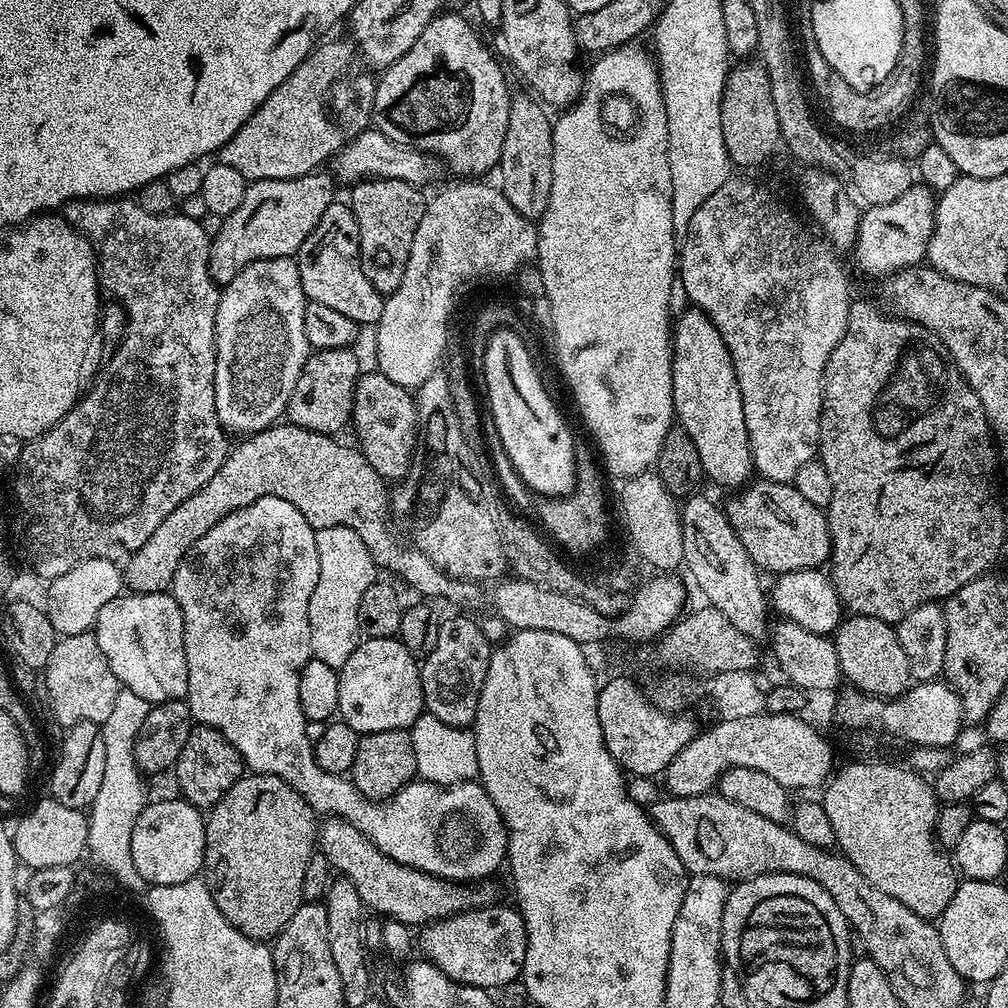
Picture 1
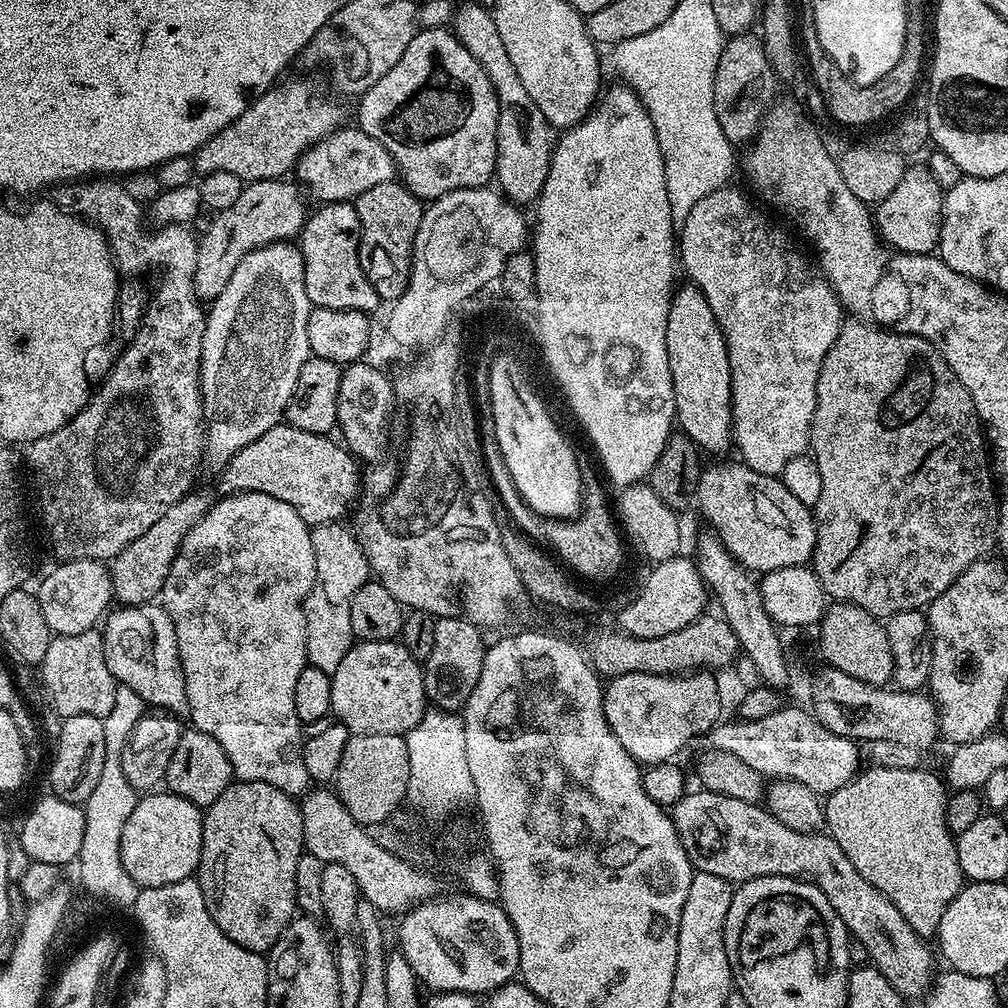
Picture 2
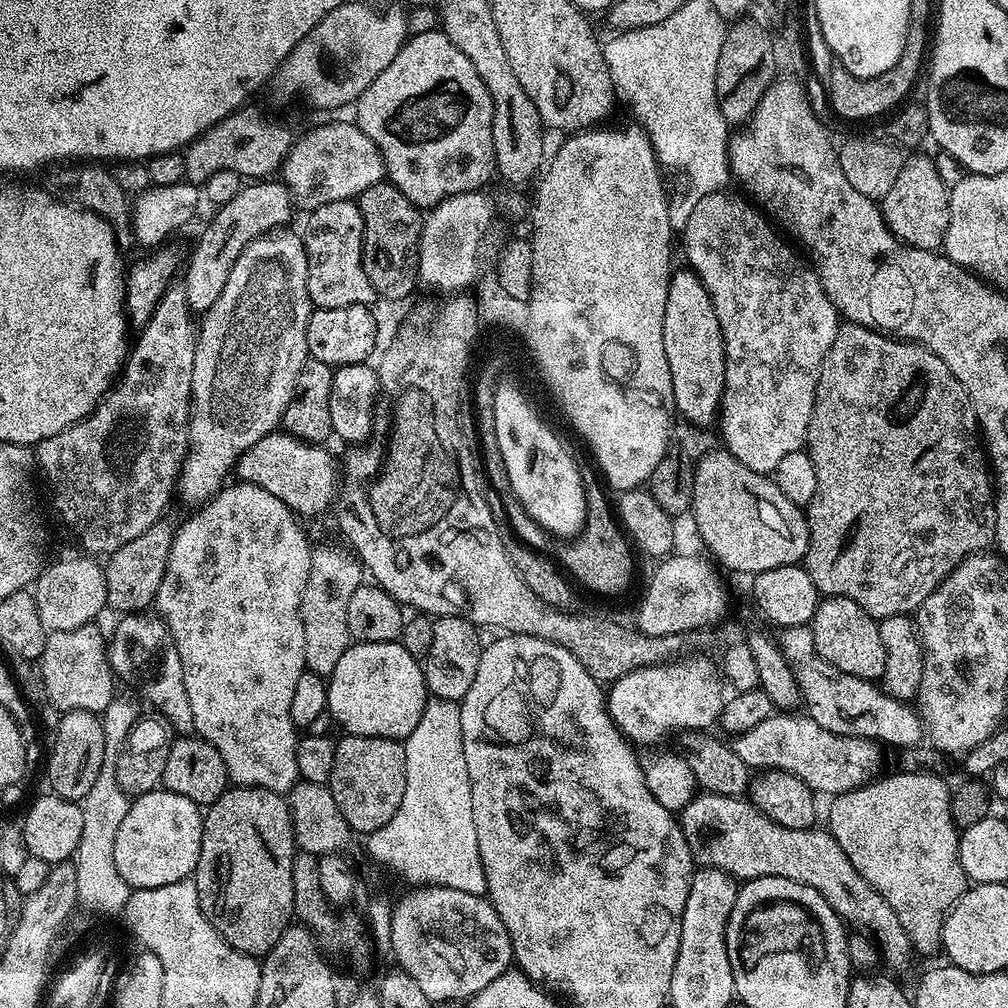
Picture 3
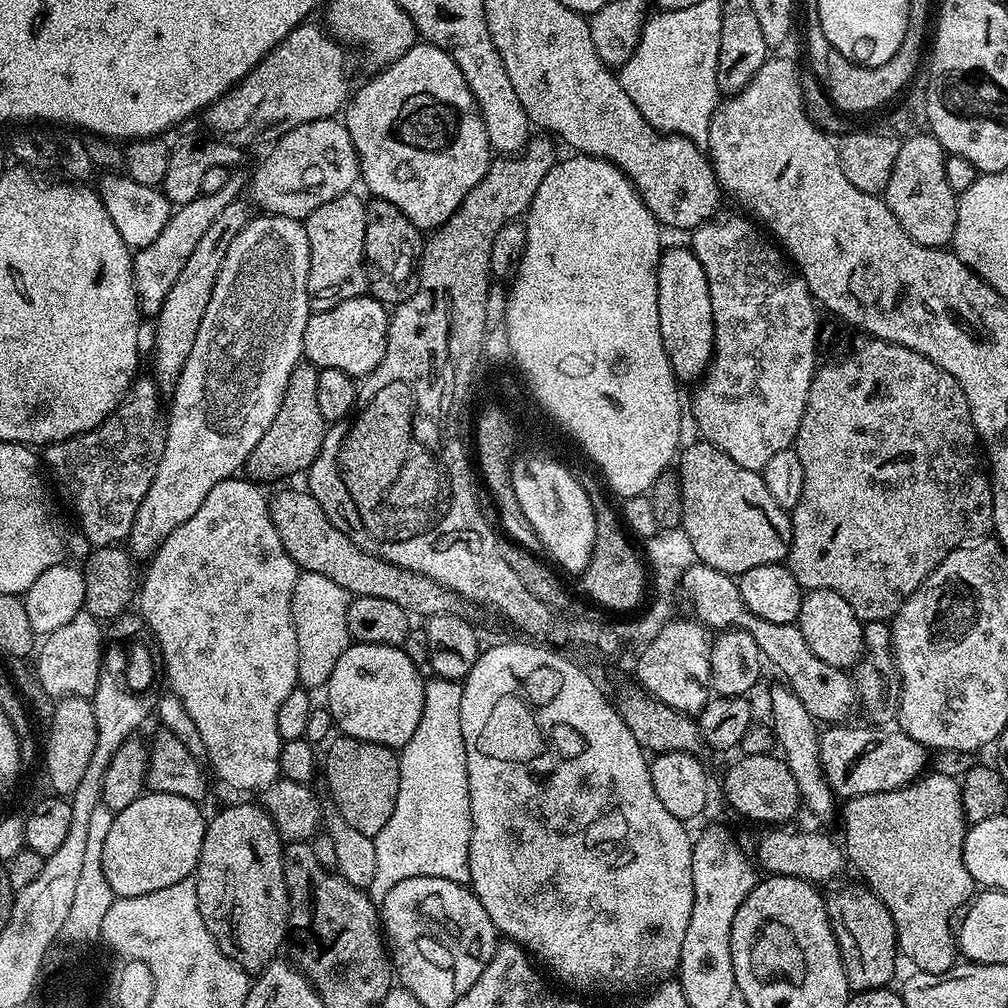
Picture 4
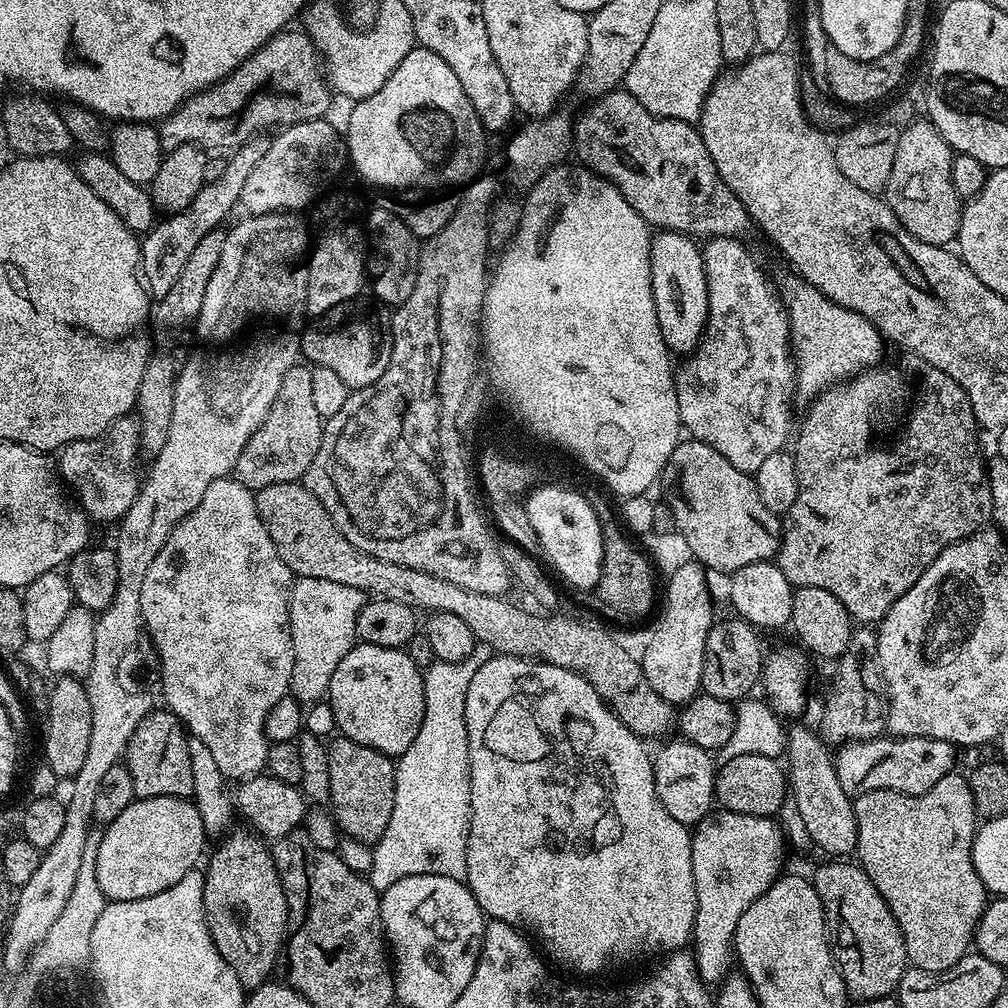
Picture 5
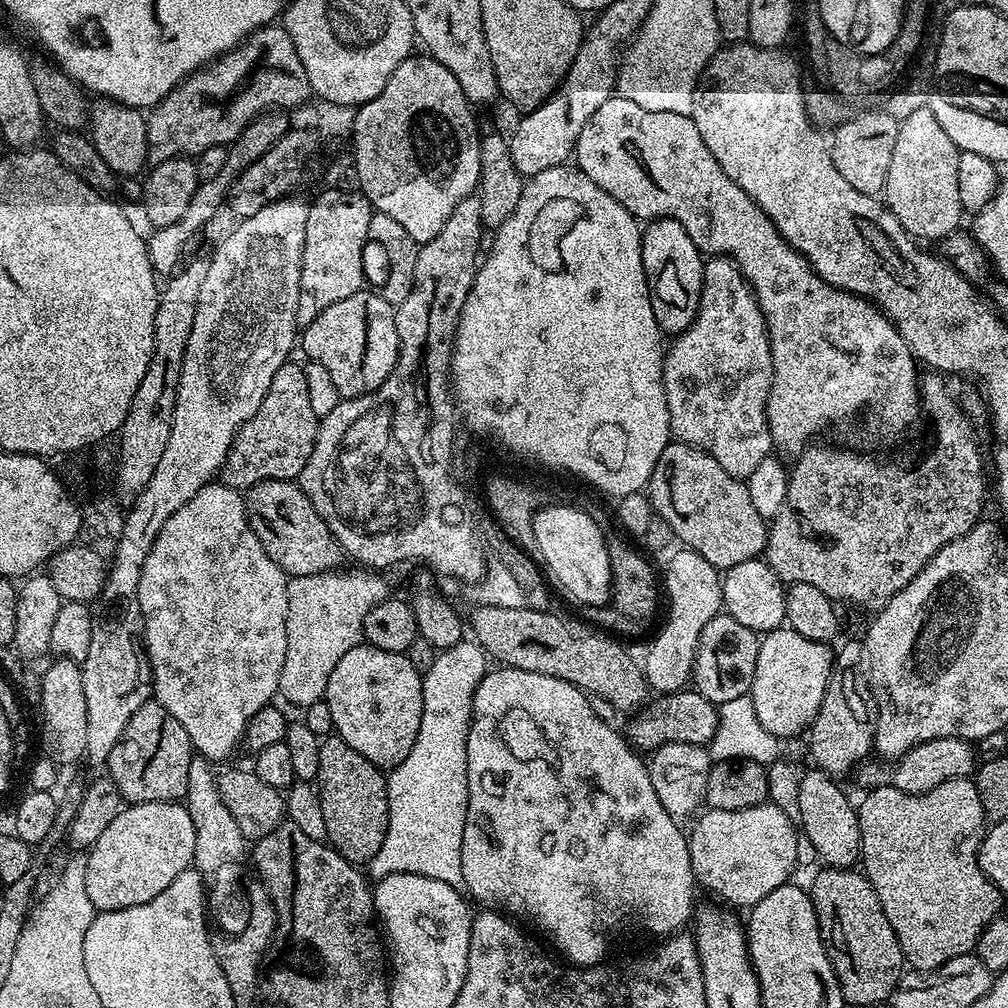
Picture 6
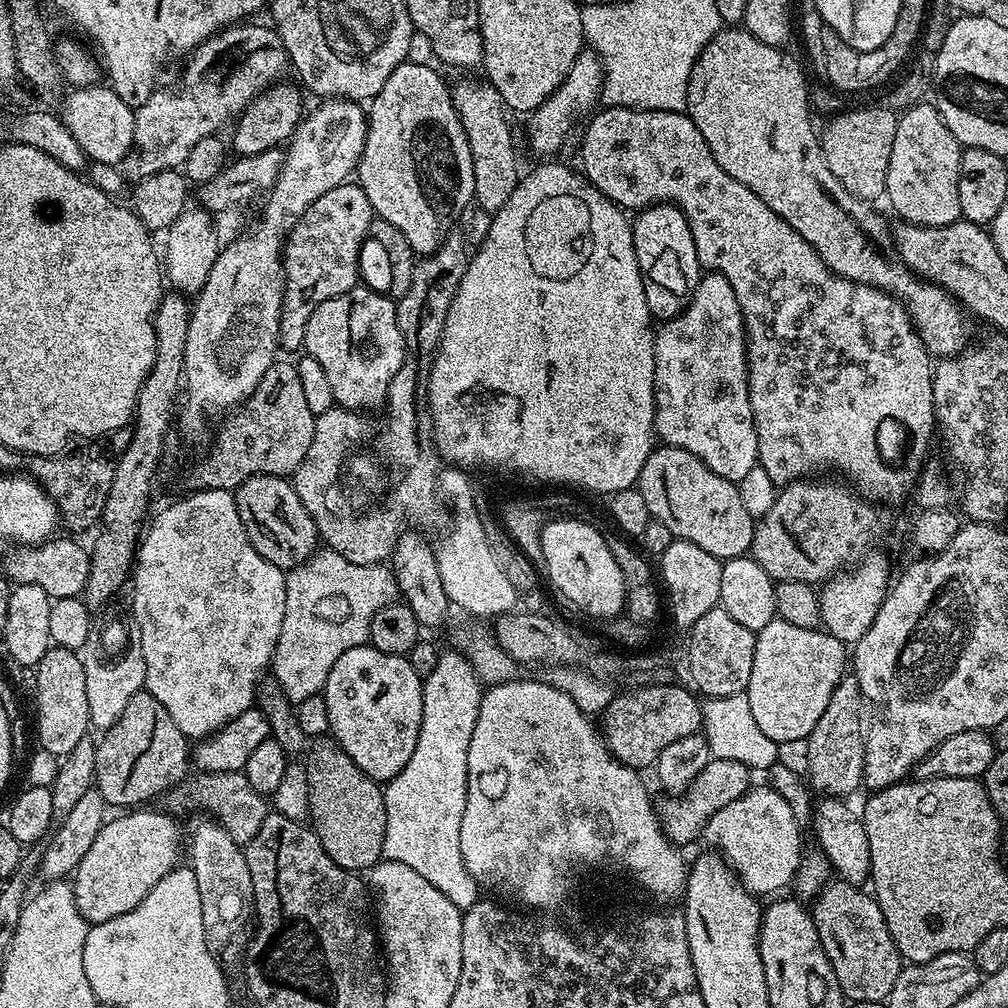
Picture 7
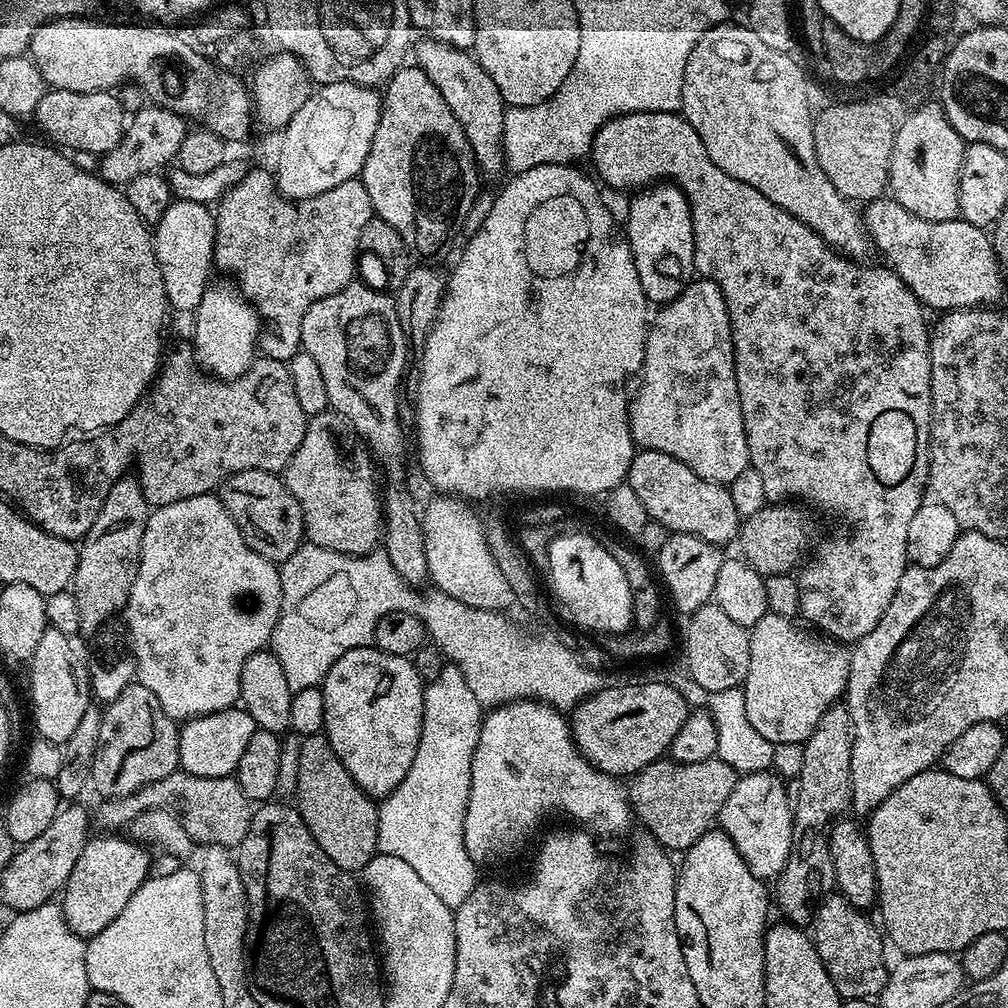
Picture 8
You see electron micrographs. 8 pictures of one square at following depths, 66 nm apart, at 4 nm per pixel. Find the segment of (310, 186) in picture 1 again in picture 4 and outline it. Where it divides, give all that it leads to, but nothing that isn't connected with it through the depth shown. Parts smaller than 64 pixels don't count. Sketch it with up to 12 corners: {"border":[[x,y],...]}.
{"border":[[237,198],[207,227],[154,317],[150,376],[175,389],[230,242]]}

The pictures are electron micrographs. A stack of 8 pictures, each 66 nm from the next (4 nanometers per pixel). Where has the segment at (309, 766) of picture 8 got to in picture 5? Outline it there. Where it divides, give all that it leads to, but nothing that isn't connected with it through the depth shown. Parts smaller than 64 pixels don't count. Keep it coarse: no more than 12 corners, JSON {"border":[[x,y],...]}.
{"border":[[337,735],[330,811],[369,846],[394,814],[393,757]]}

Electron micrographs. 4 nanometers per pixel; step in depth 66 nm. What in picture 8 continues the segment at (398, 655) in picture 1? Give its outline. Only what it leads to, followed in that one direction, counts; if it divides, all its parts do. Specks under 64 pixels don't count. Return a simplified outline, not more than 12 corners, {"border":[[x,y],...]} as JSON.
{"border":[[350,650],[322,685],[322,732],[368,796],[418,754],[409,657]]}

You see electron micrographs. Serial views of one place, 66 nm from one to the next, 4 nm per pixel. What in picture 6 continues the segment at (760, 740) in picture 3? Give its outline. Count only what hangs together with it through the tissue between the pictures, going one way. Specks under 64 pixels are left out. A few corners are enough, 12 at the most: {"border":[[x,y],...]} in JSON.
{"border":[[973,741],[922,742],[892,769],[864,762],[860,780],[922,794],[968,778]]}

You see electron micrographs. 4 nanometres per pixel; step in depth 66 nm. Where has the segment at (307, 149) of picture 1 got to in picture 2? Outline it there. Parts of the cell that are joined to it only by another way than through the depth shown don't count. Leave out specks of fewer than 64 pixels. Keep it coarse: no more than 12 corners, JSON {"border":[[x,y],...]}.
{"border":[[304,80],[255,97],[195,152],[201,177],[287,177],[345,123]]}

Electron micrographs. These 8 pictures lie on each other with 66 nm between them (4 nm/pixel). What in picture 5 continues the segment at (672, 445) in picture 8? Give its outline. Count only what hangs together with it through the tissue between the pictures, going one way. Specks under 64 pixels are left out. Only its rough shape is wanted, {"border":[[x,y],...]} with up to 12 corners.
{"border":[[735,236],[703,245],[683,431],[755,474],[794,428],[788,311]]}

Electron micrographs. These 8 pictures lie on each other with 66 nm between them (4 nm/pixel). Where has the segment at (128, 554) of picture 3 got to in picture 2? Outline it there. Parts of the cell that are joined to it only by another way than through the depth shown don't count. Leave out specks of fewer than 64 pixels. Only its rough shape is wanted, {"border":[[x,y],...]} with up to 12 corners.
{"border":[[189,491],[110,561],[112,599],[153,603],[213,497]]}

